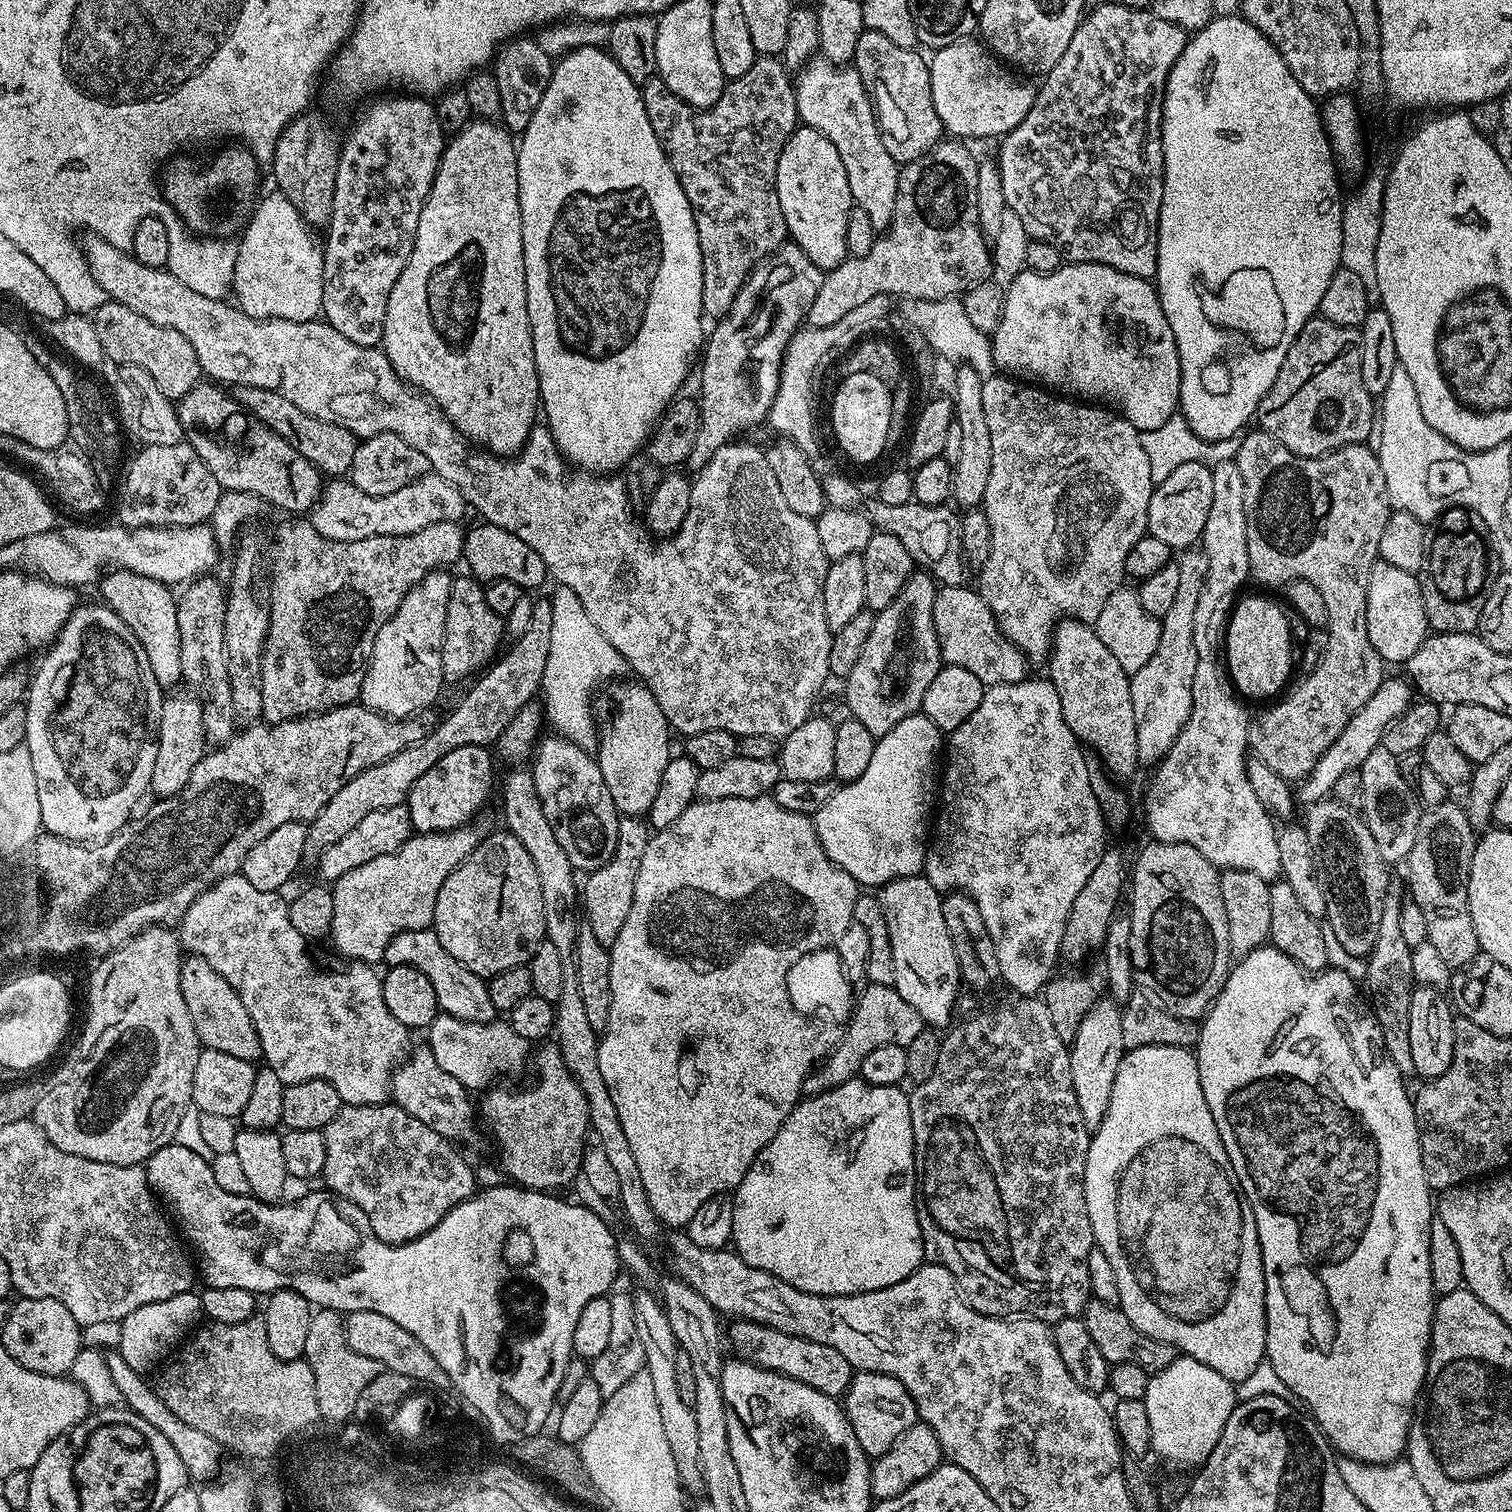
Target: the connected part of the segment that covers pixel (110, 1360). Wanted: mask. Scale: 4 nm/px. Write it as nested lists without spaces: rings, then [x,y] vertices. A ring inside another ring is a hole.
[[[108,1350],[103,1355],[106,1367],[110,1370],[110,1375],[114,1378],[114,1383],[121,1395],[121,1401],[131,1412],[136,1412],[142,1418],[146,1418],[146,1422],[150,1422],[150,1426],[154,1426],[156,1430],[162,1430],[162,1434],[166,1434],[166,1438],[170,1438],[170,1446],[174,1446],[174,1450],[178,1450],[178,1458],[182,1458],[182,1466],[193,1481],[195,1479],[200,1480],[199,1482],[211,1481],[221,1471],[221,1469],[219,1470],[221,1445],[217,1444],[214,1438],[210,1438],[210,1434],[202,1434],[202,1430],[194,1430],[194,1426],[186,1426],[182,1422],[182,1418],[178,1418],[174,1414],[174,1410],[170,1410],[170,1406],[166,1406],[166,1402],[162,1402],[162,1398],[158,1398],[155,1387],[149,1381],[147,1384],[144,1381],[145,1377],[133,1370],[123,1351]]]

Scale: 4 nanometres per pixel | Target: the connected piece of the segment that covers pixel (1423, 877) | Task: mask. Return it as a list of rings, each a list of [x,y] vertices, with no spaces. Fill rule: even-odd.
[[[1445,802],[1427,809],[1418,822],[1418,834],[1414,834],[1414,850],[1410,850],[1408,867],[1408,888],[1412,891],[1411,903],[1417,904],[1426,918],[1427,940],[1442,954],[1442,959],[1454,970],[1469,964],[1480,952],[1480,943],[1474,934],[1474,922],[1470,918],[1468,905],[1468,883],[1470,866],[1476,849],[1477,833],[1470,826],[1468,815],[1459,803]]]

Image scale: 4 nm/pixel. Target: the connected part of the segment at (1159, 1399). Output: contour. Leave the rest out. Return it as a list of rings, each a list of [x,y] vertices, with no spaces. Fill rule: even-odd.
[[[1180,1354],[1170,1366],[1149,1375],[1143,1402],[1150,1418],[1151,1451],[1176,1468],[1195,1469],[1214,1450],[1238,1397],[1233,1381],[1194,1357]]]

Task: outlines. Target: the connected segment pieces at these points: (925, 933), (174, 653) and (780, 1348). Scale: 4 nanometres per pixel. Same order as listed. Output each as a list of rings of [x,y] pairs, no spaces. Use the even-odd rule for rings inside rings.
[[[921,874],[891,880],[879,889],[878,899],[890,930],[890,950],[894,950],[896,992],[918,1010],[929,1029],[947,1029],[953,1023],[952,1011],[956,1008],[962,981],[954,942],[950,942],[946,922],[942,919],[942,893],[930,886]]]
[[[125,568],[108,570],[98,581],[99,599],[130,630],[134,630],[134,638],[142,642],[142,650],[146,650],[146,659],[150,662],[150,670],[154,670],[154,678],[158,678],[161,689],[172,690],[176,683],[184,680],[184,663],[182,662],[182,638],[178,630],[177,597],[172,596],[173,589],[161,580],[146,578],[142,574],[134,574]]]
[[[736,1318],[727,1325],[726,1340],[737,1357],[749,1360],[760,1368],[771,1372],[780,1372],[784,1376],[794,1378],[798,1382],[806,1382],[806,1386],[814,1386],[827,1396],[843,1397],[848,1391],[854,1375],[854,1369],[834,1346],[826,1346],[822,1342],[814,1342],[806,1338],[798,1338],[794,1334],[782,1334],[765,1324],[759,1324],[753,1320]],[[732,1343],[732,1344],[731,1344]]]

